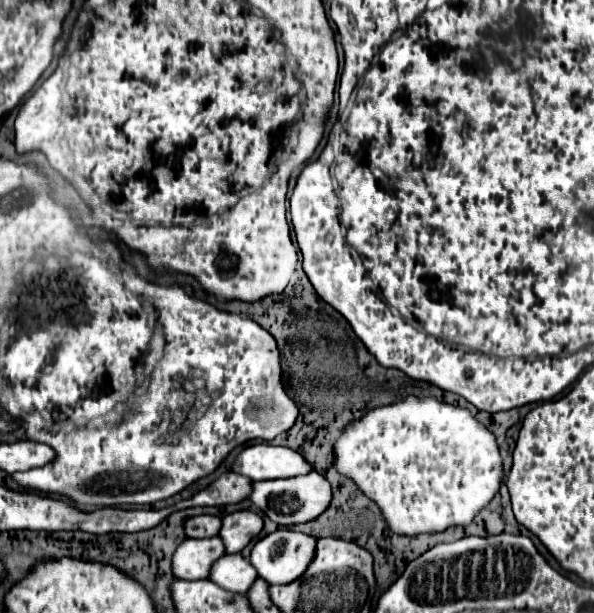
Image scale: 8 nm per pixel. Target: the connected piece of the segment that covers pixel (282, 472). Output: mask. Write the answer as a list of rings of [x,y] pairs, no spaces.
[[[254,444],[242,450],[232,470],[252,480],[272,480],[272,478],[292,478],[308,474],[314,468],[304,460],[300,452],[292,448]]]

